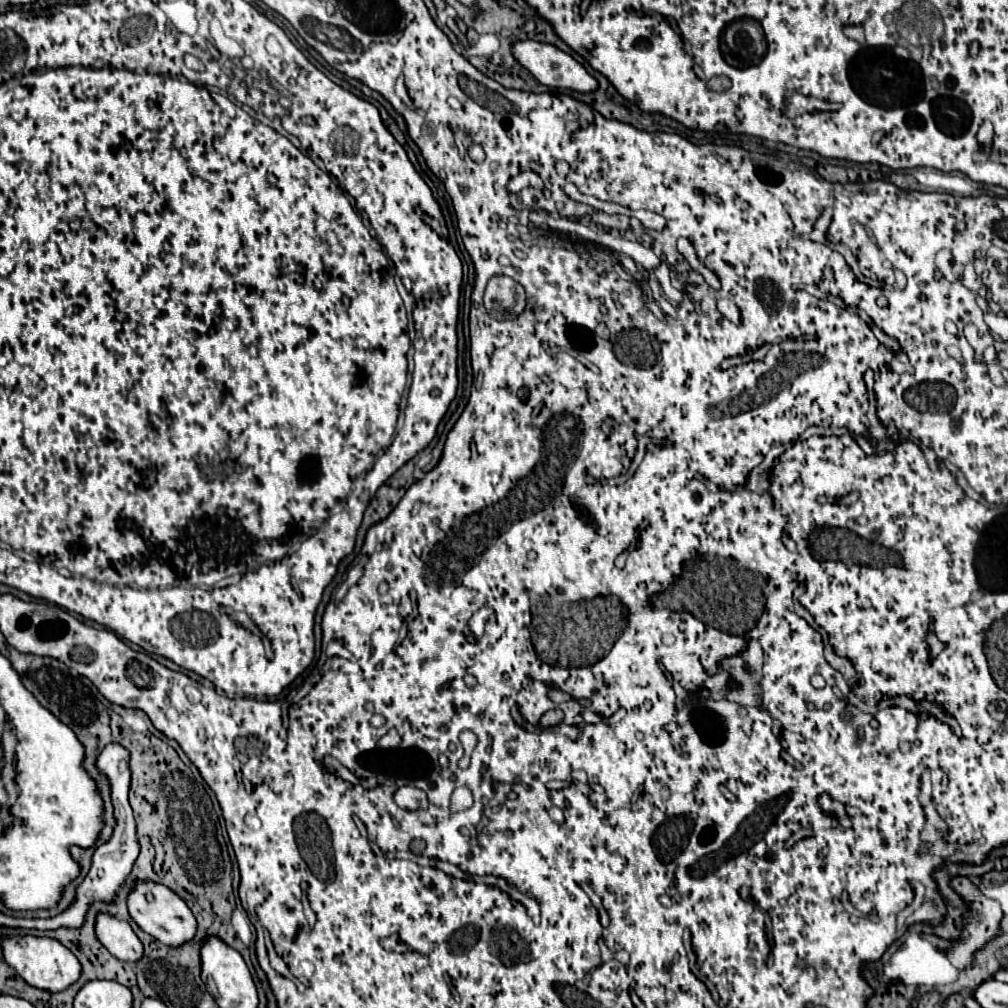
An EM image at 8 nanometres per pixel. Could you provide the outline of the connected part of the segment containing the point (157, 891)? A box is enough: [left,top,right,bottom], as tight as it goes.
[128,881,198,947]

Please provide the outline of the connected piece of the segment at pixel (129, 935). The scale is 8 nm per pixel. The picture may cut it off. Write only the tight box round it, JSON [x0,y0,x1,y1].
[96,913,144,963]

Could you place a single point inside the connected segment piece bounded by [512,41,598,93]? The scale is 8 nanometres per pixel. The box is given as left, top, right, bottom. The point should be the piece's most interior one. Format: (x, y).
(552, 67)

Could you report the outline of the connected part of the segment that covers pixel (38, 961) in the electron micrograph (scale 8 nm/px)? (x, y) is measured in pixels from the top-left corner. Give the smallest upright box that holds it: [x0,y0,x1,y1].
[2,937,82,993]

